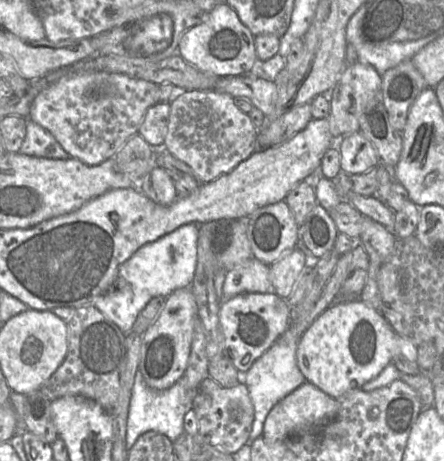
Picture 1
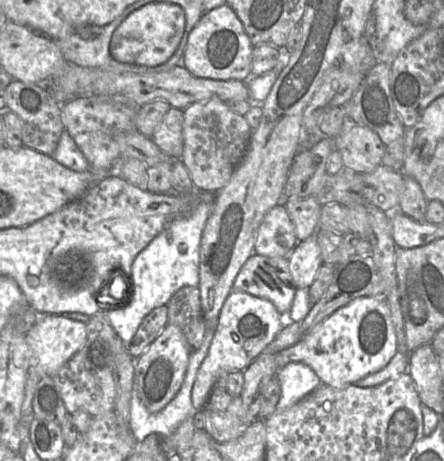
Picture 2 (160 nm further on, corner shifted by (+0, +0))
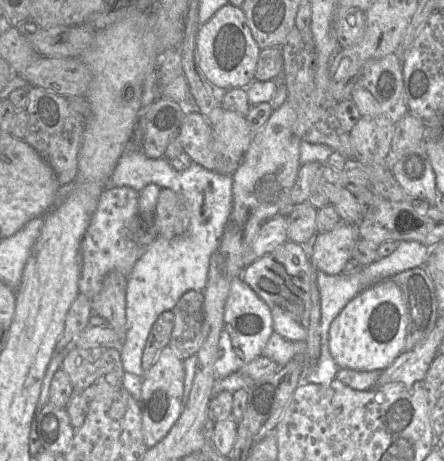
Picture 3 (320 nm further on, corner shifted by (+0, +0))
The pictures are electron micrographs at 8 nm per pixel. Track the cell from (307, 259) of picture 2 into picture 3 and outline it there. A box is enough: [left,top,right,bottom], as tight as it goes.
[309,221,359,275]

